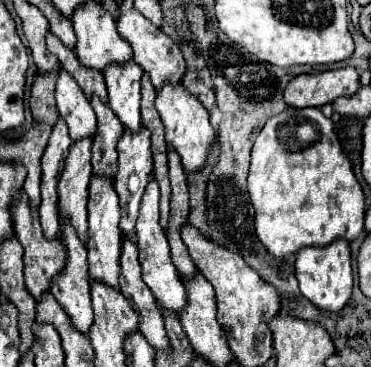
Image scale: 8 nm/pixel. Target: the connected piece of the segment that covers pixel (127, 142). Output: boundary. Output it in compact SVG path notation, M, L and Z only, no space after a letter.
M141 126L139 132L123 132L123 136L121 136L119 142L117 142L117 154L119 154L117 164L119 164L119 170L117 170L117 174L115 174L115 182L113 182L113 186L115 186L117 194L119 194L119 206L121 206L121 230L127 232L127 236L133 236L135 240L137 240L137 236L135 236L135 222L137 222L137 216L139 216L139 204L141 204L141 198L143 198L143 194L145 194L145 184L149 182L149 174L151 174L151 170L153 170L153 160L151 160L151 140L149 140L149 136L151 136L149 128Z

